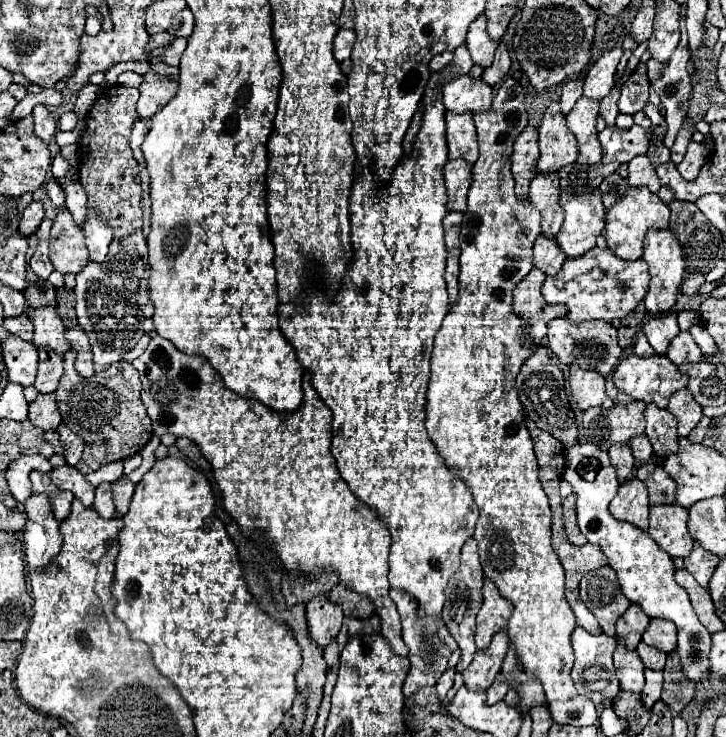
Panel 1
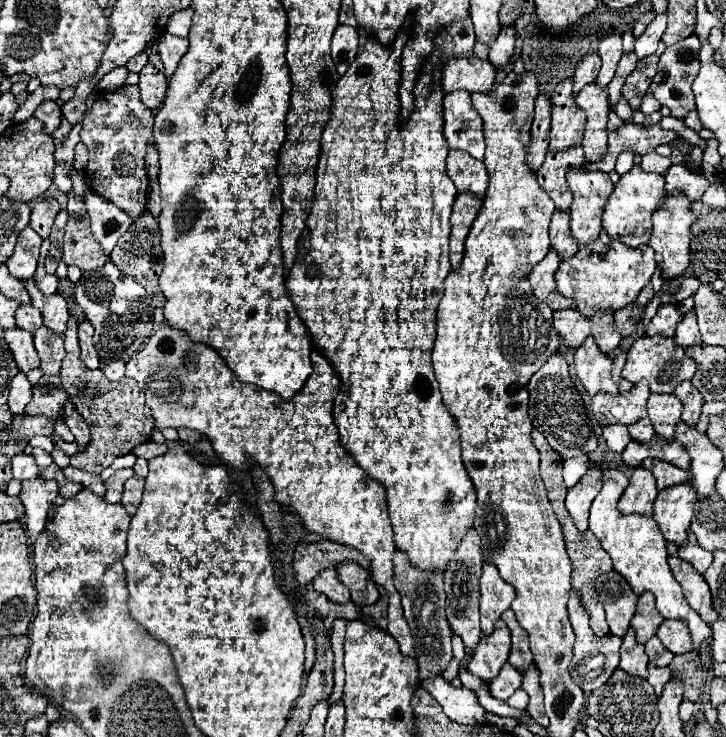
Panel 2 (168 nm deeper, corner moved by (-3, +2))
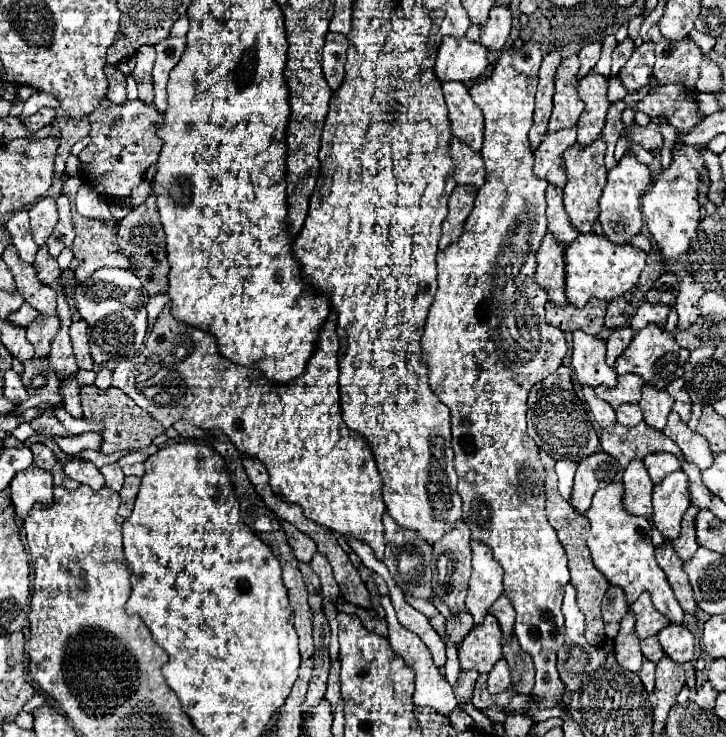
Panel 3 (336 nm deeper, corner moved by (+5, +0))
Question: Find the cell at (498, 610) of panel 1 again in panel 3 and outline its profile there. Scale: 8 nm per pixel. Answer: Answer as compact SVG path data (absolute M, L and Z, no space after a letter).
M472 541L472 577L468 583L466 609L474 617L474 625L482 625L488 607L502 595L502 567L492 559L492 551L484 543Z

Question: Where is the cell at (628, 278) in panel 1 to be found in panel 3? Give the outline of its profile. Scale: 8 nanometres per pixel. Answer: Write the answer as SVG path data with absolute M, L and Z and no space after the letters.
M578 235L566 247L566 297L574 307L584 307L590 299L612 301L630 291L646 265L646 253L632 245L616 245L604 235Z

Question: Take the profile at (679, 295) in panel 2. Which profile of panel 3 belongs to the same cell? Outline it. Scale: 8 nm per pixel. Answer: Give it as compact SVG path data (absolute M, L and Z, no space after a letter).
M664 273L660 279L654 283L654 287L646 293L646 301L650 303L664 303L672 305L678 297L678 279L674 273Z

